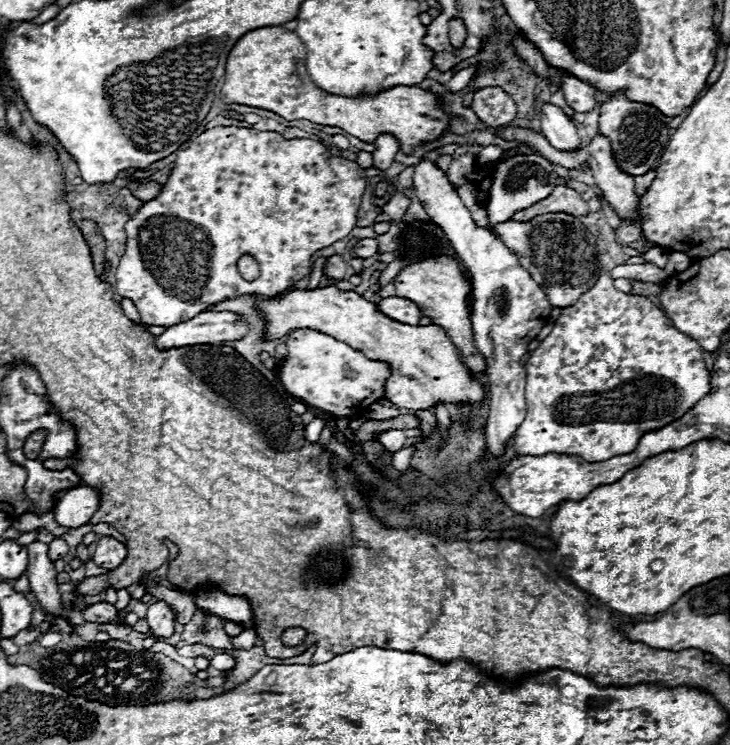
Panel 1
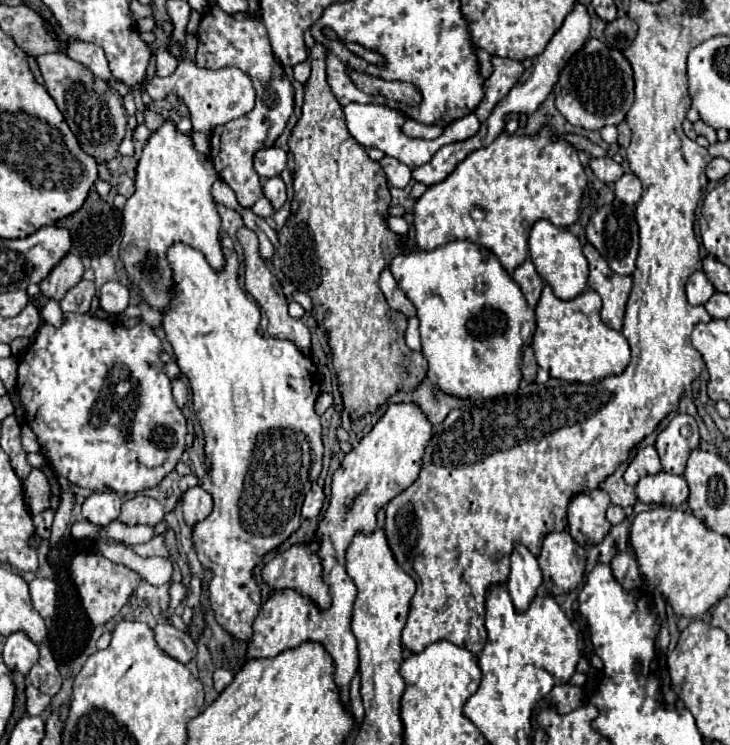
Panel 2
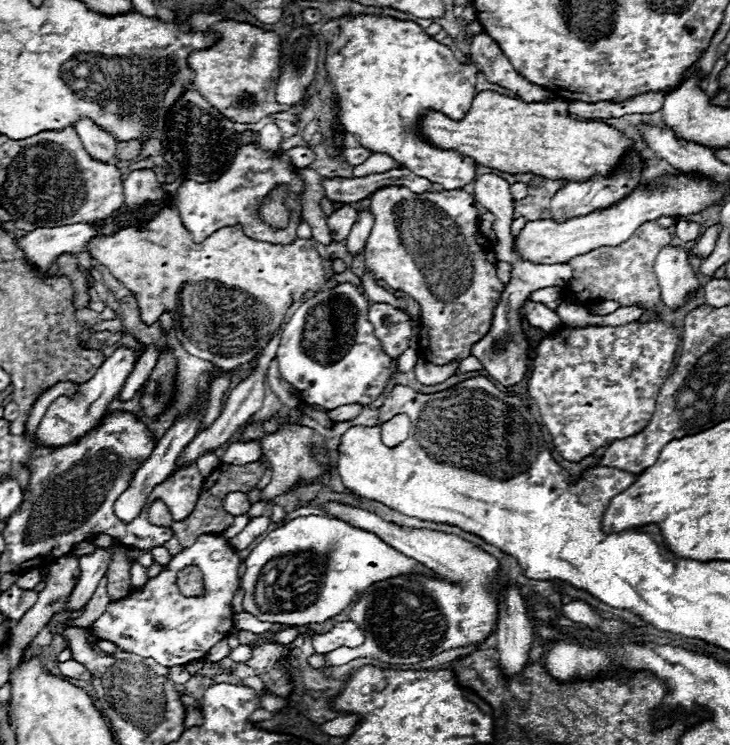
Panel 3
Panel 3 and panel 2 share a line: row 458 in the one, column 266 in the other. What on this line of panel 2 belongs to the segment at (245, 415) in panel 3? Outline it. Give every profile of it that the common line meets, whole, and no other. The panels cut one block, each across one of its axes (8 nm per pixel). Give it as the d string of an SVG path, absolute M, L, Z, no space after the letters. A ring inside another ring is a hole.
M272 176L264 182L264 196L274 204L278 210L286 202L286 184L280 176Z

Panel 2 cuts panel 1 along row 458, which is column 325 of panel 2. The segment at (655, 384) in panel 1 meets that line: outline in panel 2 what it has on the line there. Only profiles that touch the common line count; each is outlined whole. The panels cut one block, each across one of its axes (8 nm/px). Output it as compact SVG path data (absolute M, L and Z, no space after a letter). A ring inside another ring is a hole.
M314 544L292 546L264 566L262 578L272 586L272 590L296 588L298 592L312 596L312 600L316 600L322 608L328 608L328 586L320 576L320 560L314 550Z

